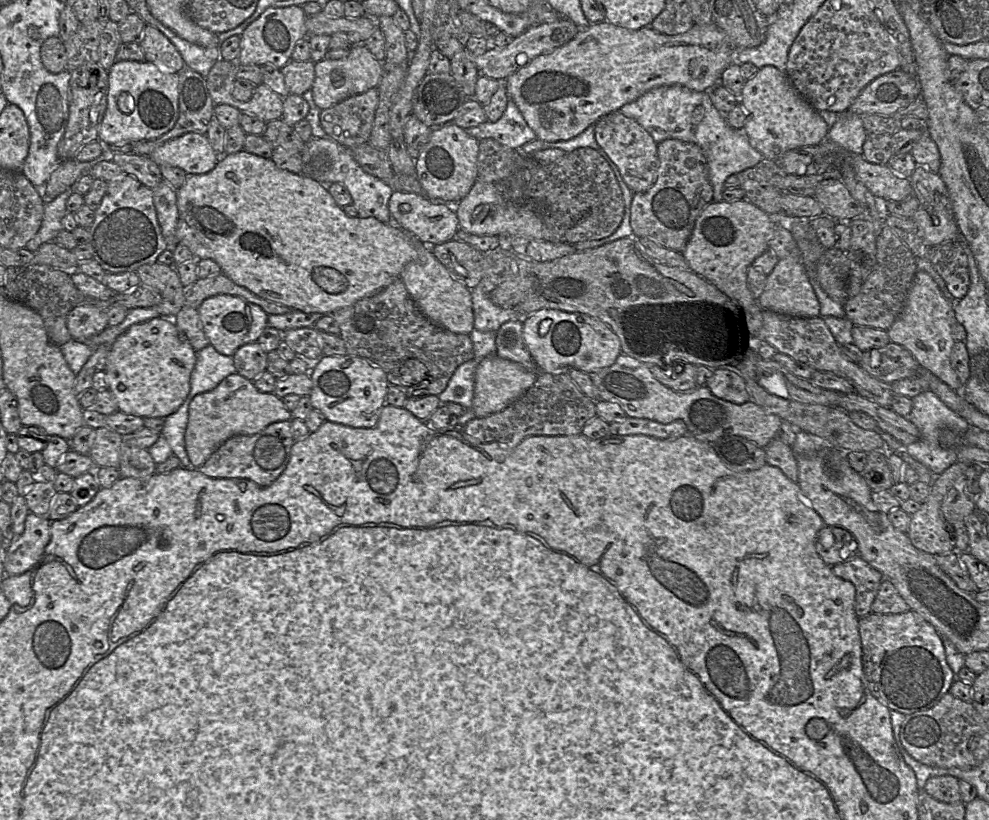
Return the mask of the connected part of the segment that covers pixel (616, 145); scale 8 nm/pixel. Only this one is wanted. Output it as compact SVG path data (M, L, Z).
M620 110L614 111L595 124L595 139L611 160L634 193L646 192L657 180L659 158L657 143L634 119L626 117Z

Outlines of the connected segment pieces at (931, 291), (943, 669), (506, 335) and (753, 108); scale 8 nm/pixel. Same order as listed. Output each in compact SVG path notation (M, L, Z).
M917 271L904 308L887 331L891 342L905 347L918 361L922 370L930 371L951 389L962 393L964 385L951 364L951 351L956 342L952 336L955 322L954 303L945 298L928 273Z
M909 610L900 614L869 613L859 619L864 677L874 697L890 711L908 715L933 707L947 692L955 675L946 661L942 637L920 614Z
M507 321L496 332L496 355L521 364L529 371L539 374L523 338L523 322Z
M764 66L746 80L738 103L747 113L743 129L751 146L766 159L779 159L787 151L816 146L828 139L828 126L819 112L798 93L786 73L774 66Z

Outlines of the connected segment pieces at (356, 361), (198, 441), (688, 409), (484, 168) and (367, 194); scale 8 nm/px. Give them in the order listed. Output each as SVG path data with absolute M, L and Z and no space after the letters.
M322 356L311 365L313 409L320 410L326 420L355 428L377 425L386 404L389 382L383 369L370 360L351 356Z
M234 373L222 380L215 389L192 399L185 432L185 448L192 465L199 468L228 439L239 435L254 435L270 424L292 419L292 411L287 409L283 400L274 392L263 393L253 381Z
M620 354L611 366L589 375L599 390L600 399L619 404L627 417L645 418L662 424L682 420L686 424L687 435L709 444L723 436L736 435L766 448L777 437L782 424L779 416L766 412L754 402L734 404L714 396L705 385L685 392L674 391L661 384L648 365L625 354Z
M492 138L479 140L478 179L497 185L507 201L530 208L543 221L554 242L577 244L587 240L600 240L613 234L620 226L625 205L615 174L600 153L590 147L578 148L549 164L523 154L520 149L506 147Z
M307 90L302 97L308 102L310 110L305 119L312 128L312 139L305 144L300 153L302 159L302 174L322 185L339 183L350 192L353 205L357 209L358 217L375 217L379 221L390 223L389 200L394 190L381 179L365 172L352 156L349 148L341 145L327 134L320 122L321 109L316 105L311 90Z

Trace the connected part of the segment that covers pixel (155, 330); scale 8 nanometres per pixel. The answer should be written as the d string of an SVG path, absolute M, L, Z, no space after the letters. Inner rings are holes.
M157 317L130 326L110 347L105 373L108 390L113 394L120 412L142 418L166 418L176 412L189 395L191 374L197 361L197 352L184 342L172 318Z

